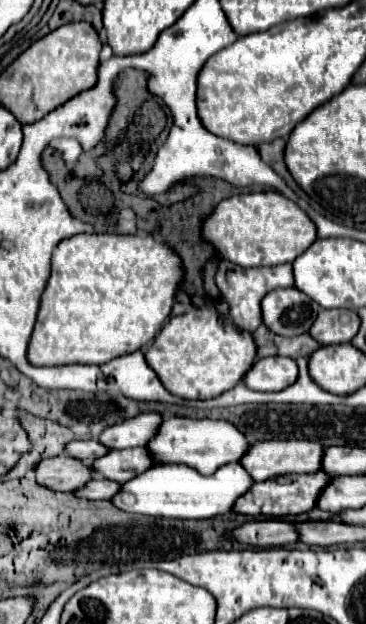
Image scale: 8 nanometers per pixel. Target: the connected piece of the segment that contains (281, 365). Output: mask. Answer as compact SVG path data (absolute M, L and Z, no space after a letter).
M268 356L258 358L242 382L250 386L250 390L278 392L294 384L296 378L298 378L298 366L292 358Z

